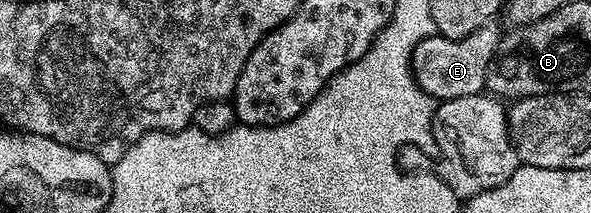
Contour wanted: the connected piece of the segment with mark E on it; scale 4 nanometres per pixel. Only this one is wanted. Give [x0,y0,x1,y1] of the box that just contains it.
[410,22,500,102]

